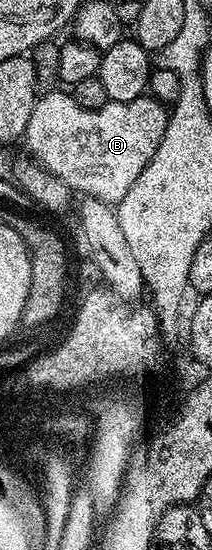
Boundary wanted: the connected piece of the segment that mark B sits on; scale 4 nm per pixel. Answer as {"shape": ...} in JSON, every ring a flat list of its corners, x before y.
{"shape":[[56,90,36,99,33,114,25,133,30,159,48,168,54,176,64,180,76,193,108,202,118,202,129,194,129,186,137,182,141,170,149,166,149,158,157,154,169,115,168,105,162,104,150,94,138,96,128,104,108,102,101,110,85,110,77,106,70,91]]}

